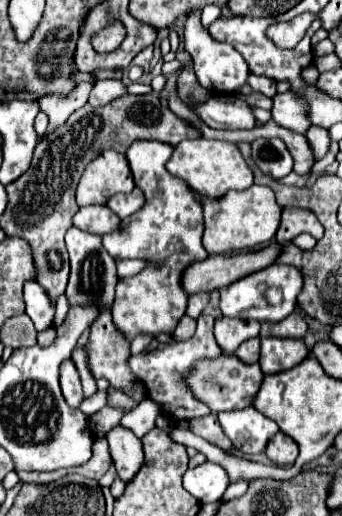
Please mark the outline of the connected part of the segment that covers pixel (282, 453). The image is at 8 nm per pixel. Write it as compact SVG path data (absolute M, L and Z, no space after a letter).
M276 433L276 435L268 441L264 453L268 455L268 459L270 459L272 463L276 463L276 465L280 465L280 467L290 467L290 465L294 465L296 457L298 457L298 447L296 447L296 441L290 439L288 435Z

